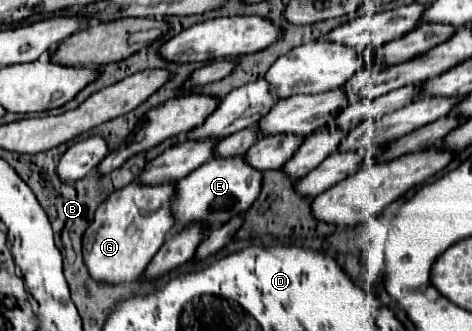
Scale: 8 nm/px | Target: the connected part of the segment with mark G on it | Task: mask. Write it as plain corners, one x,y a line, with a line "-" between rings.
129,183
127,187
111,193
99,205
95,219
83,235
83,259
89,275
93,275
99,283
109,285
135,281
145,271
173,227
173,217
169,213
171,197
173,183
157,187

